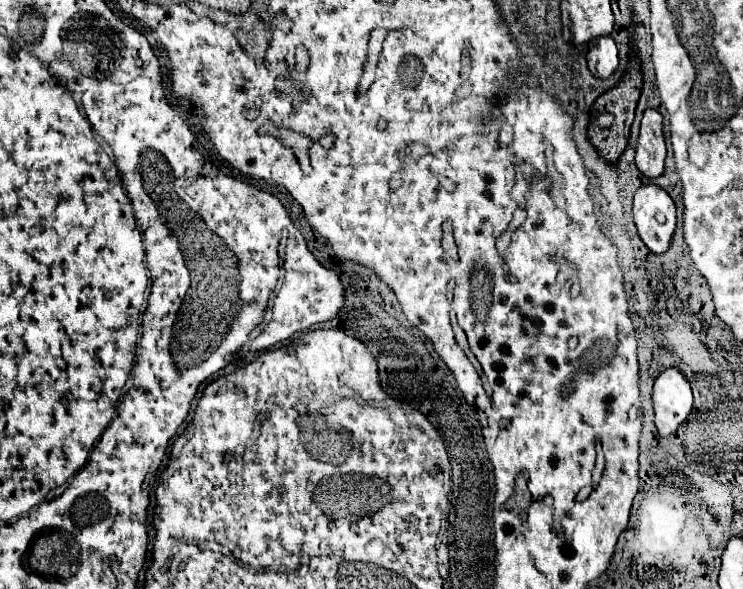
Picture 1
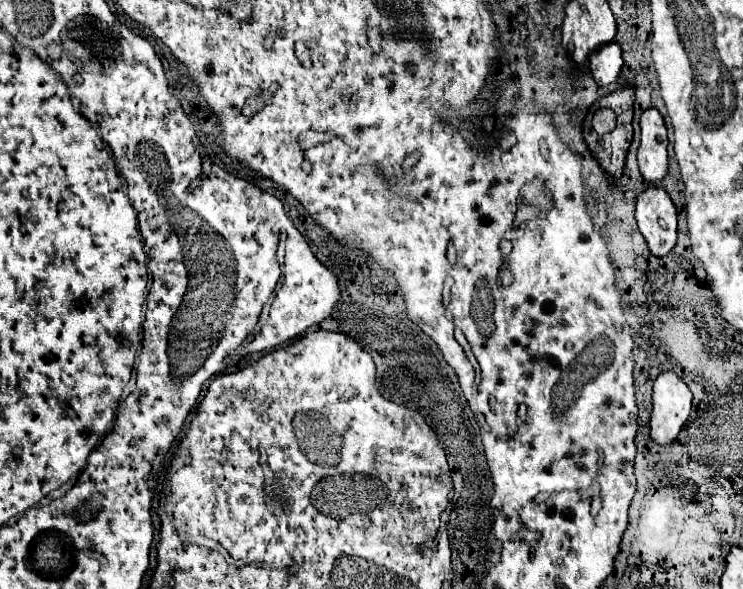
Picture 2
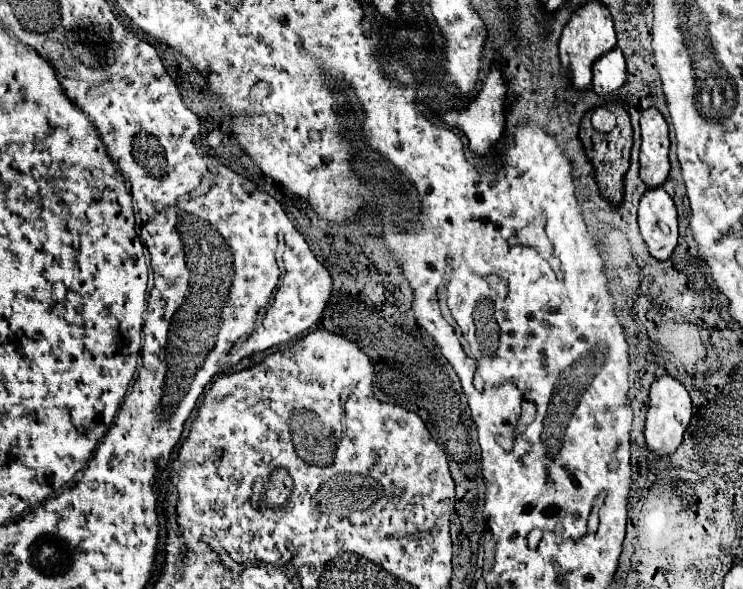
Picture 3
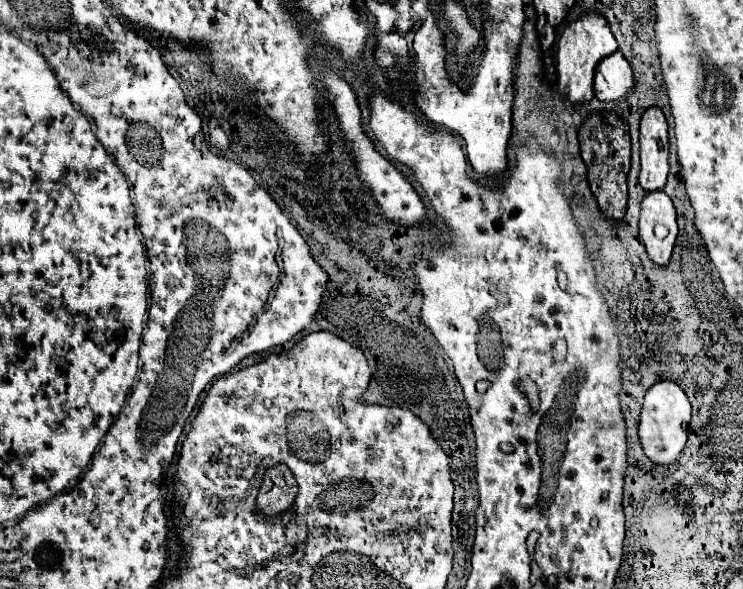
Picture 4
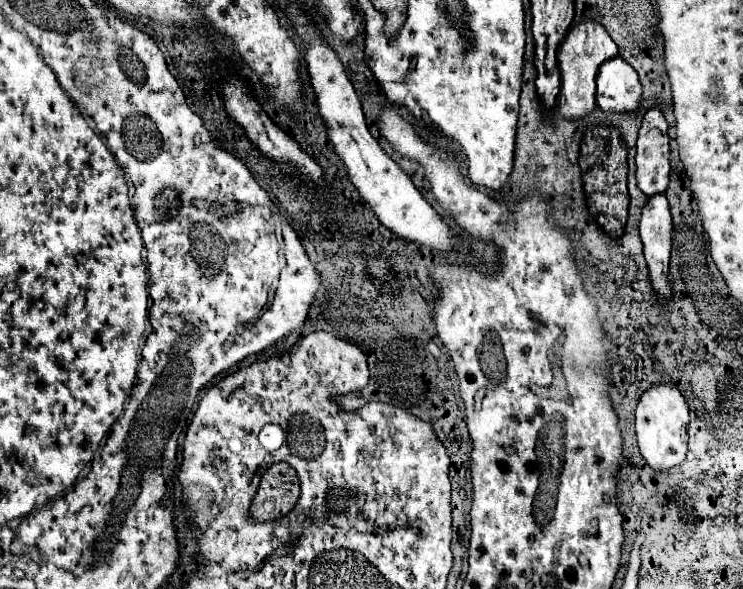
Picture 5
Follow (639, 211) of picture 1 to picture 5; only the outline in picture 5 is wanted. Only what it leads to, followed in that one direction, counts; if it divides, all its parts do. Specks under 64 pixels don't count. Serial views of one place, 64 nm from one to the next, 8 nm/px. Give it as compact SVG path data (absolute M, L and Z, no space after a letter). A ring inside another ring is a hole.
M664 194L648 198L640 218L640 238L644 242L644 256L648 262L652 286L662 298L668 298L672 294L672 288L668 284L672 228L674 226L668 198Z

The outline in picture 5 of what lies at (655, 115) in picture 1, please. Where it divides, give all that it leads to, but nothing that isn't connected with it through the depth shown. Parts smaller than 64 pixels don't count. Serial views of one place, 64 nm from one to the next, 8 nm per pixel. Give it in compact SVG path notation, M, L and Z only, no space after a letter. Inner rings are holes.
M650 108L642 118L638 134L636 154L636 180L638 188L646 196L664 194L668 188L670 172L670 146L668 146L668 124L658 108Z

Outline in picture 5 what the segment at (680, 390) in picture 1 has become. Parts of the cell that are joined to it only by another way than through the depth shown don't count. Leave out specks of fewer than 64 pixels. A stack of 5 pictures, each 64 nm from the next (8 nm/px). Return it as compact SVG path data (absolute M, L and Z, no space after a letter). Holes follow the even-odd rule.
M658 384L646 390L636 408L636 436L640 454L646 464L656 470L670 470L686 460L686 444L688 444L688 416L690 408L678 388L674 384Z

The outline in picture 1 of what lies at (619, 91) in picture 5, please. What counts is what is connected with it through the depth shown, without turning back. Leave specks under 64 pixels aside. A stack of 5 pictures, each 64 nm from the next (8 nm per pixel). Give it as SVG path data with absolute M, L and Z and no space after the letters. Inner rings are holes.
M600 36L588 44L588 68L594 76L606 78L618 68L618 48L610 36Z

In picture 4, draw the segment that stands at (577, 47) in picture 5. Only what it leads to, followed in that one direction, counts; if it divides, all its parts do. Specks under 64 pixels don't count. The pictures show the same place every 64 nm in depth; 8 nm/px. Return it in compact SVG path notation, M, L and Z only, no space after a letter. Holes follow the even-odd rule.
M586 12L578 20L568 22L558 38L558 52L556 52L556 72L558 72L558 90L566 96L572 104L588 102L594 96L594 70L598 62L612 52L618 50L616 38L610 32L608 20L600 12Z

